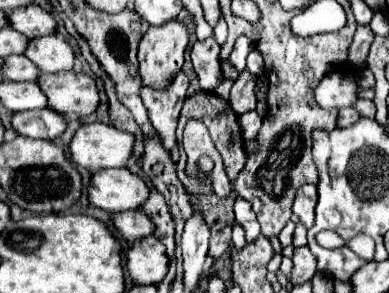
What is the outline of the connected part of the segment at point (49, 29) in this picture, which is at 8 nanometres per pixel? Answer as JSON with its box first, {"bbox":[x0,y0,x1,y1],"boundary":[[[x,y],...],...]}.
{"bbox":[8,4,56,38],"boundary":[[[30,4],[10,12],[8,20],[14,30],[22,32],[28,38],[40,38],[56,32],[56,18],[50,12],[42,10],[38,4]]]}

